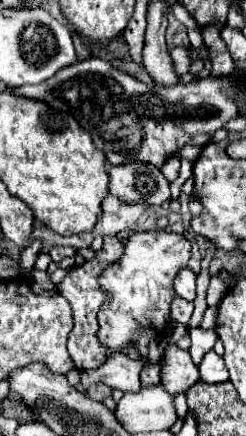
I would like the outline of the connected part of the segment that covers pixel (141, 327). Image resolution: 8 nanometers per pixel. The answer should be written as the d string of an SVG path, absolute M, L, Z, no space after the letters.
M164 230L134 232L126 244L120 260L112 262L100 274L100 288L108 294L98 312L98 342L108 350L138 348L138 358L144 362L150 342L160 338L158 326L170 330L170 304L176 296L174 278L188 266L192 244L184 234L168 234Z

